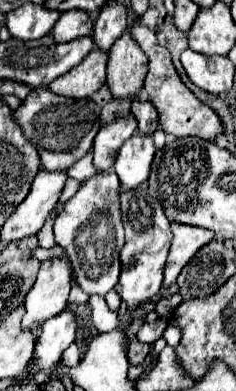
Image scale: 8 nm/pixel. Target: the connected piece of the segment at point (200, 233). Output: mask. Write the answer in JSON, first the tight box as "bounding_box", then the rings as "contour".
{"bounding_box":[163,224,215,286],"contour":[[[171,224],[171,230],[173,230],[173,242],[165,266],[165,280],[163,280],[165,286],[171,286],[177,280],[181,268],[189,262],[189,258],[201,246],[205,246],[209,240],[215,238],[213,232],[189,224]]]}

